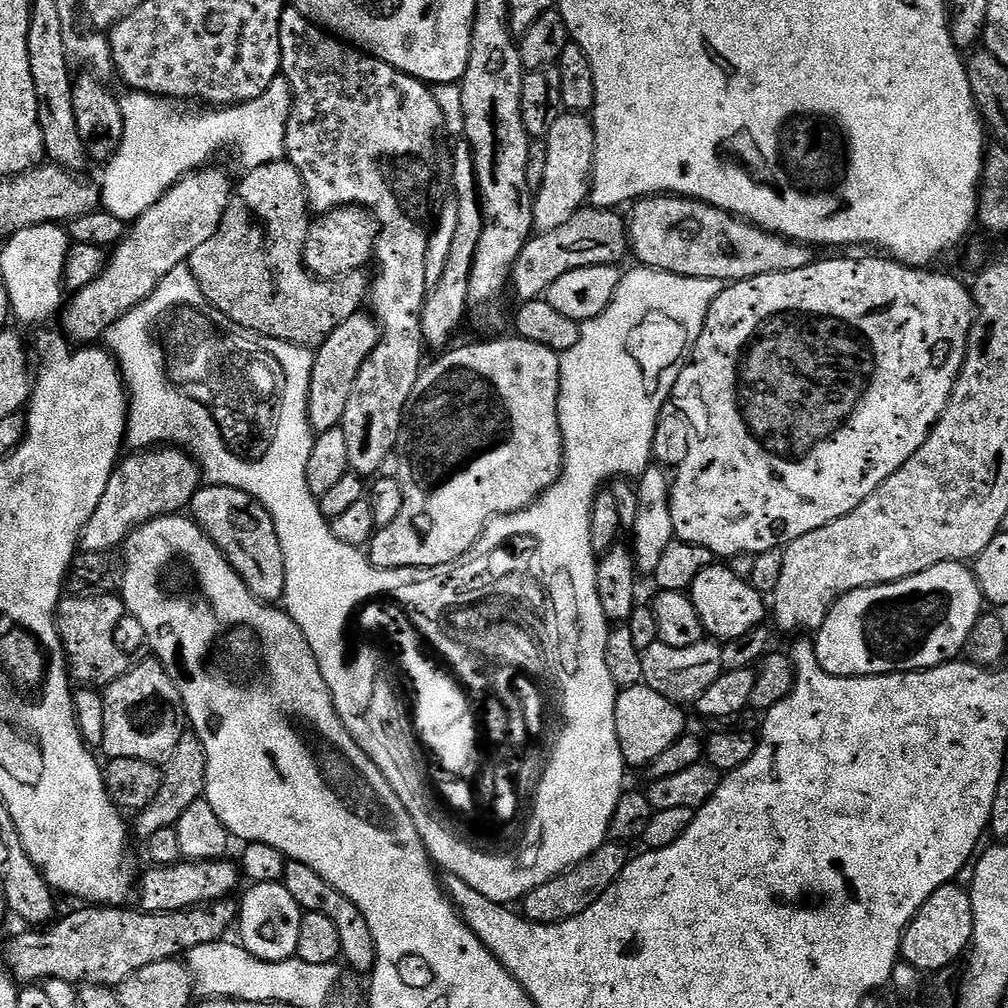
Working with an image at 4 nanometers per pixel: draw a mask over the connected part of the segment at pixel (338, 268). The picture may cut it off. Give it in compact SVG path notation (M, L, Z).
M345 206L343 208L333 208L332 211L323 213L317 222L309 223L306 242L304 243L304 265L308 267L313 276L322 280L339 280L349 276L352 272L361 271L367 260L371 261L376 248L376 238L378 234L377 224L370 224L372 213L367 208L359 206Z

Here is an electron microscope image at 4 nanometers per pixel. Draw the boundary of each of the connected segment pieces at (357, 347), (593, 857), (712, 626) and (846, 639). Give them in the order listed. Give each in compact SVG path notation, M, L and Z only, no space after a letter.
M361 310L346 318L330 338L326 338L315 349L314 374L310 374L310 398L308 399L308 417L313 433L319 434L339 428L343 425L346 414L346 402L350 402L350 390L354 390L354 382L358 382L358 370L362 370L362 362L370 358L370 354L378 346L381 327L376 317Z
M606 842L597 852L590 854L580 864L575 864L560 876L555 876L550 882L535 888L522 901L524 919L532 920L535 924L557 924L574 918L582 914L582 910L594 906L594 902L598 902L598 898L602 898L602 894L610 890L618 874L622 874L622 870L627 866L630 852L626 849L627 847Z
M713 562L709 568L702 570L702 574L698 574L698 578L694 578L690 595L705 633L713 641L727 642L734 638L742 638L742 634L765 623L766 600L752 583L738 578L738 574L734 574L731 567L724 565L723 568L720 564L723 563Z
M942 562L938 566L930 566L930 570L922 570L922 574L914 574L910 578L902 578L898 582L875 584L869 588L859 588L848 592L829 610L827 618L824 619L822 626L815 633L816 657L820 668L829 672L831 676L887 676L889 672L923 672L926 668L937 668L940 664L955 661L963 653L966 642L970 638L970 630L974 630L974 626L985 608L986 601L980 592L975 571L964 562L959 564Z

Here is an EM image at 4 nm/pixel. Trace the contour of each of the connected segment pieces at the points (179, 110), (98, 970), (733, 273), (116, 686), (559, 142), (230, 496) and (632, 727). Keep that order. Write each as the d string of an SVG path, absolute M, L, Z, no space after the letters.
M278 78L274 82L270 82L270 86L266 90L266 94L262 94L257 100L251 100L245 104L233 104L231 106L220 106L215 110L204 110L208 112L191 112L191 107L181 106L175 100L169 100L163 96L151 96L148 92L134 92L131 90L125 91L123 93L125 96L121 95L119 97L120 106L122 114L125 116L125 134L122 135L122 140L120 148L117 149L116 154L111 160L103 167L104 170L104 180L101 183L101 205L103 209L114 215L114 218L121 218L125 224L132 223L133 220L138 219L142 214L146 212L154 204L158 202L158 198L165 195L180 180L181 177L188 175L189 172L197 171L209 163L208 160L211 156L216 156L219 154L223 148L233 148L234 151L240 155L240 160L245 165L245 169L251 170L254 168L262 168L265 166L275 165L277 162L283 161L285 159L284 154L284 143L286 142L286 126L288 125L288 119L292 113L292 87L288 85L287 80L283 78Z
M235 899L217 900L215 904L205 904L188 909L186 912L142 912L128 906L80 906L77 912L69 914L65 920L57 919L43 930L24 930L17 940L8 944L7 971L21 985L36 986L50 979L64 979L75 985L100 985L115 989L130 974L150 966L154 962L174 960L183 957L194 946L206 946L223 941L228 931L233 931L238 920L238 904Z
M661 194L643 197L631 205L632 213L627 213L628 247L631 255L636 255L635 263L645 268L653 268L666 274L678 274L682 278L710 278L735 282L749 280L762 274L778 274L790 270L802 270L802 266L813 263L813 249L806 244L797 244L785 236L775 236L749 220L741 220L726 210L704 204L700 200L690 200L687 196Z
M147 659L141 664L133 663L123 676L119 676L115 682L103 689L106 734L104 735L102 752L105 752L105 757L113 760L138 758L142 762L150 762L160 766L168 761L170 754L174 754L174 746L178 746L178 742L184 737L186 720L182 715L182 705L176 689L176 681L172 679L172 675L164 669L159 660Z
M565 111L550 126L546 141L546 174L542 177L540 187L535 189L532 201L532 223L537 233L558 230L558 226L574 218L576 211L589 203L592 191L596 135L591 119L579 112Z
M204 484L192 496L190 516L196 521L198 527L212 539L214 546L222 550L226 562L234 566L234 570L240 575L242 582L250 590L250 594L254 594L254 598L265 602L283 601L286 590L286 558L282 554L282 542L278 542L278 530L274 530L274 522L270 514L249 492L230 486Z
M641 682L633 688L625 688L616 698L616 729L618 730L618 746L622 746L625 765L643 769L658 754L663 754L669 746L674 746L680 736L685 735L685 709L673 700L662 698L658 690L649 688Z

